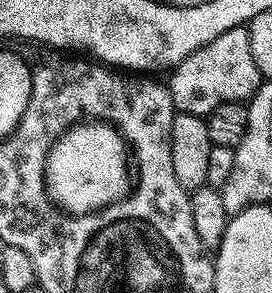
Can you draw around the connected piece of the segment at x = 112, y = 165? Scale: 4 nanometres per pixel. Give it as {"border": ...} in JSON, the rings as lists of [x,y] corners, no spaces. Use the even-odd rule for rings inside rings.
{"border":[[[85,128],[73,132],[65,140],[67,142],[63,142],[61,146],[54,144],[45,168],[45,175],[53,184],[55,194],[61,196],[59,200],[75,210],[85,210],[93,204],[109,200],[123,180],[121,146],[113,132],[105,128]]]}

